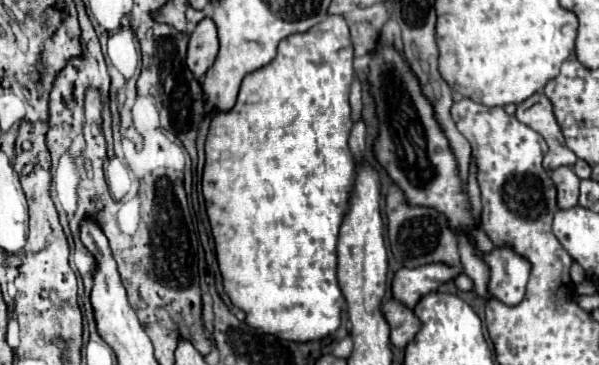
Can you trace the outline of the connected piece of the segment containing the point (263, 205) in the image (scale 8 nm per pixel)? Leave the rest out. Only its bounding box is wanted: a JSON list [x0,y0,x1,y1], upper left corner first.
[203,16,355,342]

